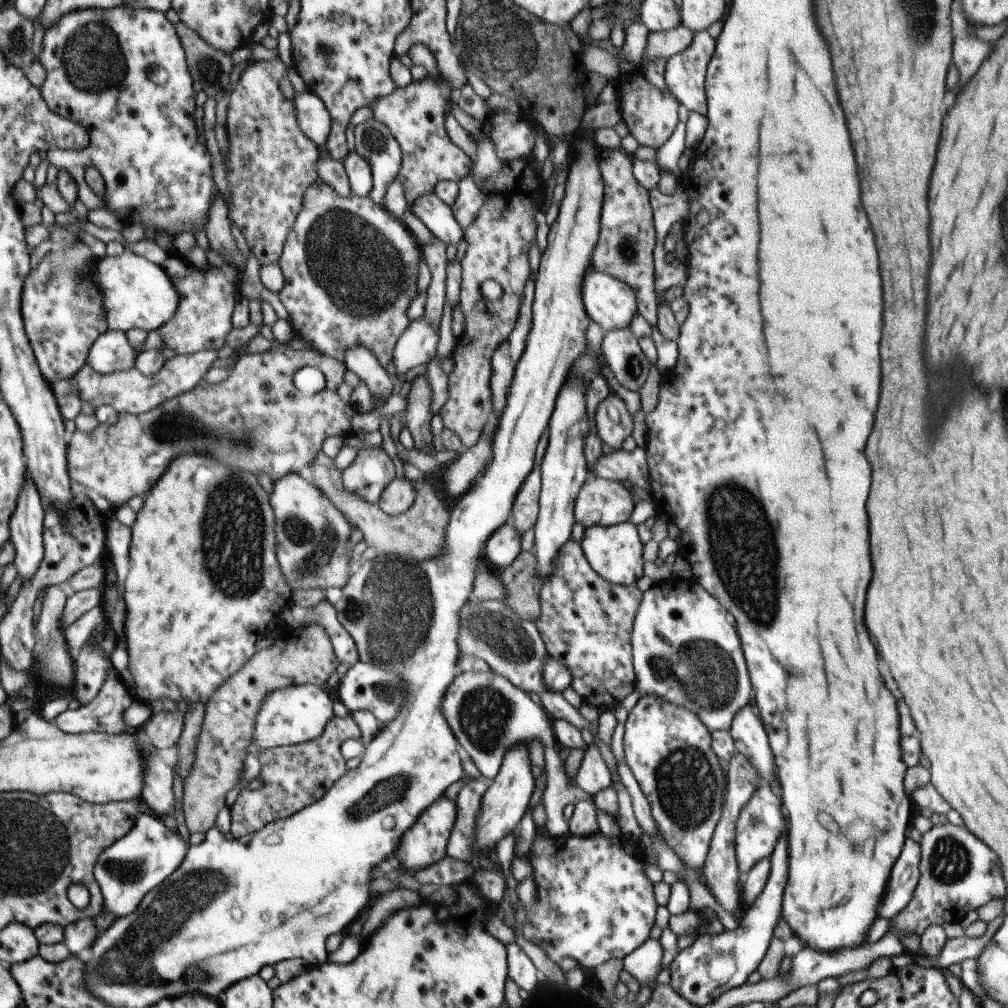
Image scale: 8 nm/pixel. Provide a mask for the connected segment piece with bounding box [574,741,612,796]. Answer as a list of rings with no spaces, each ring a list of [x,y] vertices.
[[[594,741],[586,744],[584,755],[577,772],[574,774],[574,783],[590,796],[612,784],[609,770],[601,759],[601,754]]]

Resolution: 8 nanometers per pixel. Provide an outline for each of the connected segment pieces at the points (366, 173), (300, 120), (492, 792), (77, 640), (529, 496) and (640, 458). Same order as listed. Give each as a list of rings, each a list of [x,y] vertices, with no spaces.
[[[348,151],[340,163],[346,172],[350,194],[367,197],[372,189],[372,176],[367,161],[357,151]]]
[[[304,90],[293,98],[298,127],[316,146],[323,148],[330,133],[330,116],[324,104],[312,92]]]
[[[517,743],[510,746],[503,755],[499,770],[492,778],[491,784],[483,793],[481,799],[480,813],[476,818],[474,828],[474,849],[476,851],[490,851],[495,844],[513,829],[528,809],[529,799],[534,791],[534,778],[531,775],[527,750],[529,746],[525,743]]]
[[[101,606],[95,607],[62,630],[66,647],[71,658],[75,658],[79,649],[90,638],[91,631],[105,623],[103,618],[104,611]]]
[[[537,469],[525,476],[513,497],[512,524],[519,534],[534,526],[538,513],[540,471]]]
[[[636,446],[632,451],[619,449],[611,451],[611,454],[602,454],[592,466],[592,474],[618,483],[629,482],[631,486],[637,486],[641,490],[650,488],[644,447]]]

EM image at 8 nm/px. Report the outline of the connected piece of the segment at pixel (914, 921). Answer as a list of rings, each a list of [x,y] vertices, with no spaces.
[[[949,822],[933,825],[916,837],[920,846],[919,878],[911,900],[889,919],[890,925],[886,932],[893,933],[894,937],[901,932],[920,936],[928,926],[961,922],[967,912],[975,912],[988,900],[1005,896],[1006,890],[995,852],[962,826]]]

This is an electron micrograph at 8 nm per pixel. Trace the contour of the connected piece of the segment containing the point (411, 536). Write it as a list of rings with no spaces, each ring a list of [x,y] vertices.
[[[321,450],[315,453],[309,468],[315,486],[322,490],[331,504],[346,516],[351,525],[354,524],[359,528],[367,547],[375,549],[380,554],[385,552],[408,556],[418,561],[433,559],[442,552],[448,514],[431,477],[423,478],[420,482],[412,482],[416,490],[413,504],[405,512],[397,516],[389,516],[377,503],[367,502],[357,494],[350,493],[343,486],[340,472],[334,467],[333,461]]]

